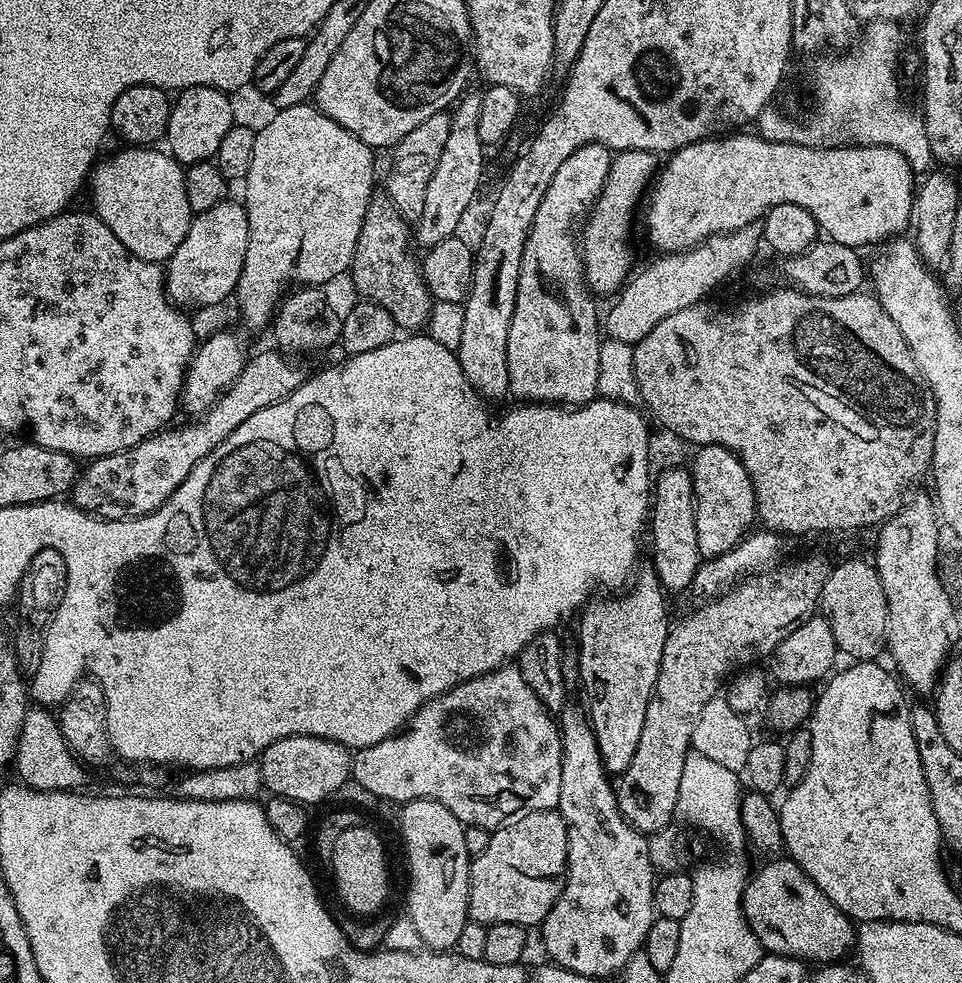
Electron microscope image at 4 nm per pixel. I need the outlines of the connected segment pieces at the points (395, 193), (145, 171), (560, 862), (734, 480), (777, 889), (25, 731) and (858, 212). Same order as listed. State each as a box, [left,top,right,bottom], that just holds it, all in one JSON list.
[[386,112,451,222],[90,146,194,262],[468,811,568,926],[690,444,756,558],[744,858,856,965],[14,706,85,792],[646,134,914,254]]

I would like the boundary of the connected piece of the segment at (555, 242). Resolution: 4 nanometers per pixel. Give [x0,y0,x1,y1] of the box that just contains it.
[506,143,613,406]

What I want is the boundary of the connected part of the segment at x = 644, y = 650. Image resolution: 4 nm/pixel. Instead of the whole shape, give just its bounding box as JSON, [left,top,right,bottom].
[578,563,670,774]

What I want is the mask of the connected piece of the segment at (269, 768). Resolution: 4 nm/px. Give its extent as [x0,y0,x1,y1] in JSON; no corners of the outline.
[258,736,353,806]

